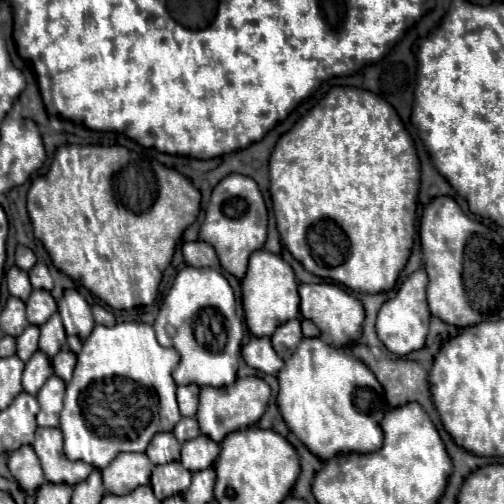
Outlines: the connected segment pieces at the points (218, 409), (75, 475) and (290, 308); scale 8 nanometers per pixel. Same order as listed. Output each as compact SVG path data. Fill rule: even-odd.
M246 376L238 378L234 384L224 388L212 388L202 386L200 388L200 408L196 414L196 420L200 424L200 432L206 436L212 436L212 440L220 442L228 432L236 432L240 428L248 428L258 424L260 416L264 414L270 400L270 386L258 378L258 376Z
M36 428L36 440L32 444L44 470L44 478L52 484L68 484L84 480L94 468L84 462L74 462L64 456L60 428Z
M256 250L250 256L248 272L242 280L242 304L246 326L252 336L270 336L284 320L292 320L300 316L300 296L298 296L298 282L294 270L288 262L284 262L278 254L268 250Z

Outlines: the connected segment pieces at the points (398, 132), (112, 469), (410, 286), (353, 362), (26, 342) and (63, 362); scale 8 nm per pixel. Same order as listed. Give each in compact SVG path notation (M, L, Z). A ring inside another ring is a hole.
M334 86L312 110L308 110L308 114L304 118L300 118L286 134L280 136L280 140L276 142L272 154L270 154L270 194L272 194L272 206L276 210L276 224L278 224L278 232L286 244L286 248L290 250L290 254L302 262L302 266L320 276L320 278L330 278L338 284L344 284L356 292L368 292L368 294L378 294L378 292L386 292L392 290L400 270L404 268L412 244L414 244L414 234L416 234L416 196L418 196L418 186L420 186L420 164L418 164L418 156L416 150L412 146L412 140L400 120L400 116L396 114L396 110L378 94L370 92L370 90L362 90L362 88L354 88L354 86Z
M124 454L116 456L108 468L102 470L104 486L112 494L128 494L136 486L148 484L154 464L144 454Z
M424 268L412 272L398 288L396 296L386 300L378 312L376 320L376 332L378 338L384 342L384 346L394 354L408 354L414 350L420 350L424 346L426 334L428 334L428 304L426 304L426 288L428 288L428 276Z
M302 338L296 352L286 360L284 368L278 372L280 392L278 408L284 416L284 422L294 432L294 436L320 460L328 460L340 452L374 452L382 444L380 422L388 404L384 400L382 386L370 368L344 350L336 350L324 338Z
M28 326L16 340L18 340L18 350L16 354L28 362L28 356L32 356L32 352L38 350L38 338L40 338L40 330L36 326Z
M62 350L52 358L52 366L54 366L54 374L60 376L64 382L68 382L72 378L72 370L76 366L76 354L70 350Z

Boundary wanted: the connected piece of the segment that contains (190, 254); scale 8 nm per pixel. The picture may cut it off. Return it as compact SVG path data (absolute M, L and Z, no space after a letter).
M196 240L196 242L184 242L182 244L182 254L186 264L194 266L194 268L206 268L206 266L218 266L218 258L216 252L210 244Z

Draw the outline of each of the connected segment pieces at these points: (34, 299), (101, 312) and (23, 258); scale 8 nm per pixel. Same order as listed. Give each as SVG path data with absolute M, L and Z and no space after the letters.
M34 290L32 296L26 300L26 312L28 312L28 322L40 326L44 324L44 320L48 320L48 316L56 312L56 302L50 292Z
M94 304L92 306L92 312L94 312L96 324L104 324L104 326L112 326L114 324L114 314L108 308L104 308L100 304Z
M16 246L16 266L18 268L24 268L24 270L30 270L32 264L36 264L36 256L30 248L26 246Z

